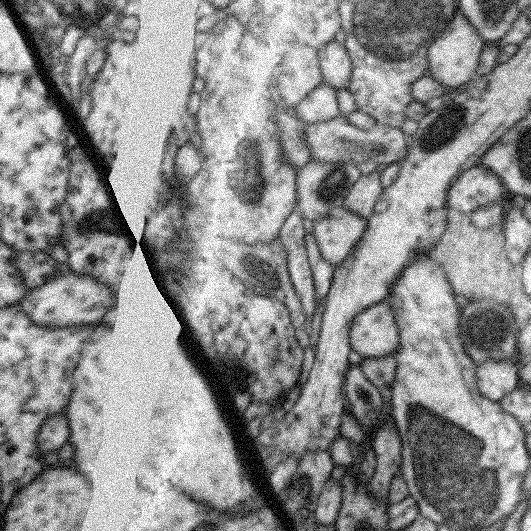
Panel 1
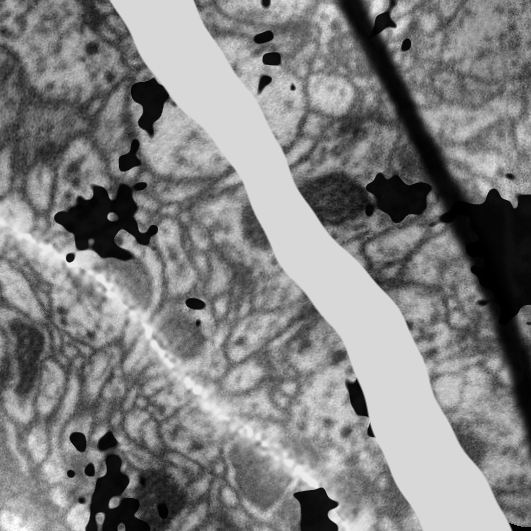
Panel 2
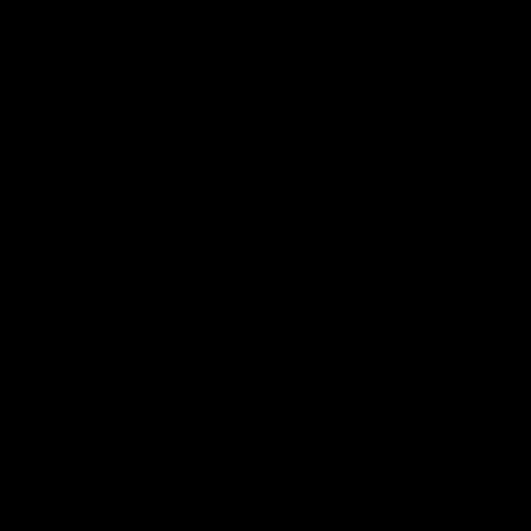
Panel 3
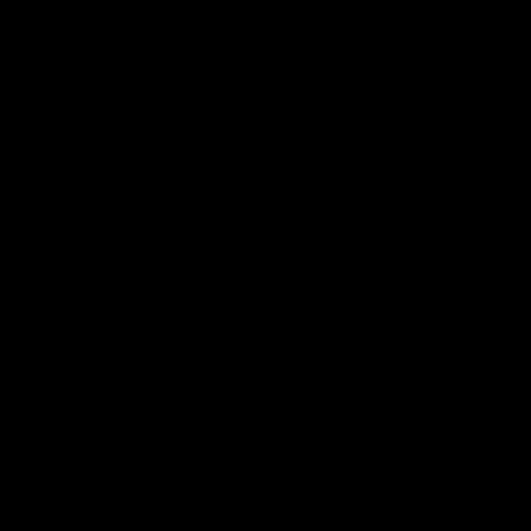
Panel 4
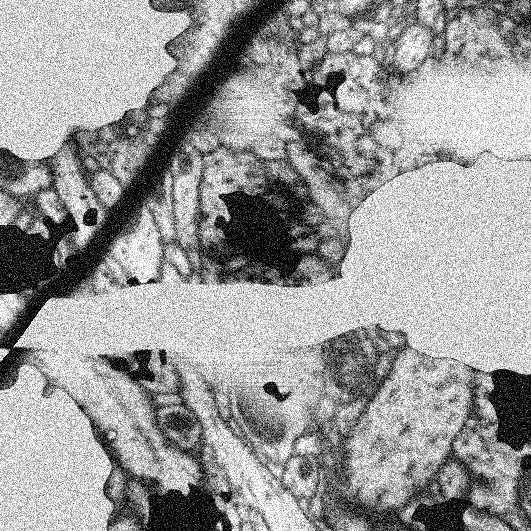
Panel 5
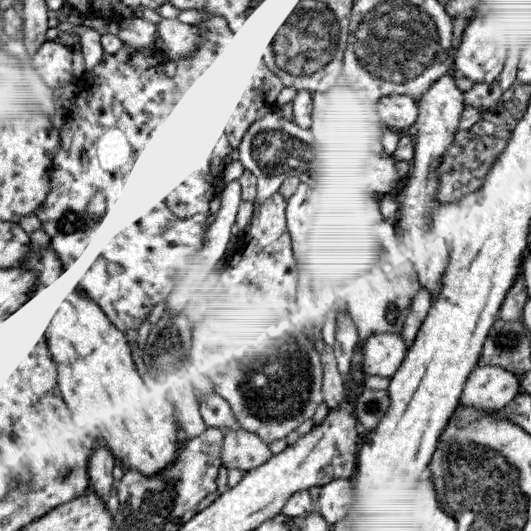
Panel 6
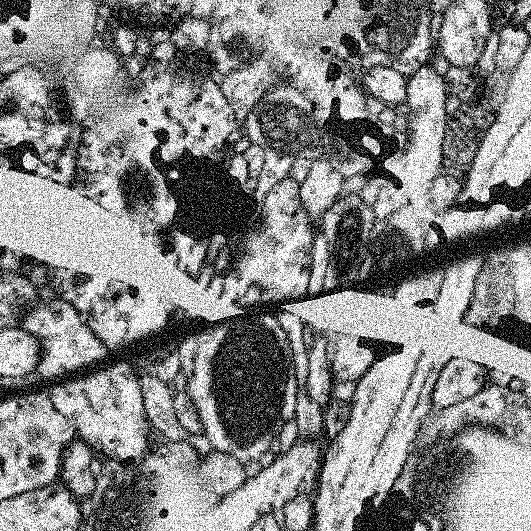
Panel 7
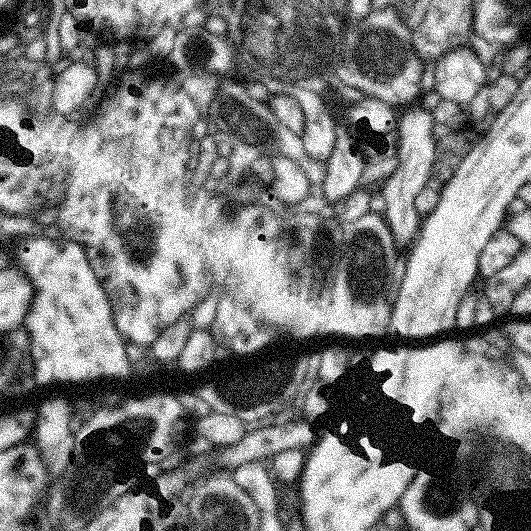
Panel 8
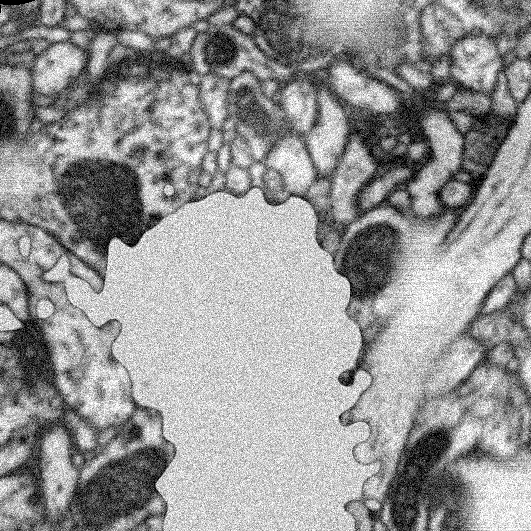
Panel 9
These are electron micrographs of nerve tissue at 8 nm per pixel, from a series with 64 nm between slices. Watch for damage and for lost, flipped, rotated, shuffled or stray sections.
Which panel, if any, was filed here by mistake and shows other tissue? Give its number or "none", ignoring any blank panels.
2

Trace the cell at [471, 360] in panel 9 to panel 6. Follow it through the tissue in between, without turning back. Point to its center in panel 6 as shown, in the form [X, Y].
[488, 389]

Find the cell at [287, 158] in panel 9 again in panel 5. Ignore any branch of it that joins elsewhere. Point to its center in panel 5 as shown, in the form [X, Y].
[186, 166]

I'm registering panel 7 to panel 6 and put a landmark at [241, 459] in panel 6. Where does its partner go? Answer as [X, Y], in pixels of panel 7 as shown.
[214, 479]

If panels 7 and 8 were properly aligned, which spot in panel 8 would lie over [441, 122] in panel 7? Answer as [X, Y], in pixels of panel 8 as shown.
[430, 146]

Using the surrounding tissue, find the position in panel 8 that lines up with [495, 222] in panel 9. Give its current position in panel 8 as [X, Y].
[454, 229]

